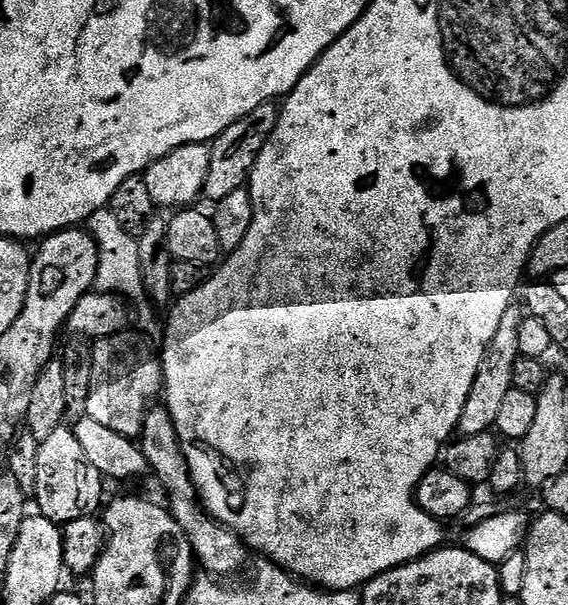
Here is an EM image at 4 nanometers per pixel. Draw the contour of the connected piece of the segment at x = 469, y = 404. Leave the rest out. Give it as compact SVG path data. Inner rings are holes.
M513 305L505 309L505 317L501 317L501 325L489 345L485 357L481 361L481 369L477 369L477 377L473 381L473 389L469 389L469 401L465 401L465 409L461 409L461 421L457 431L460 436L480 435L494 428L501 405L513 387L513 365L519 360L521 345L521 325L525 318L522 306Z

